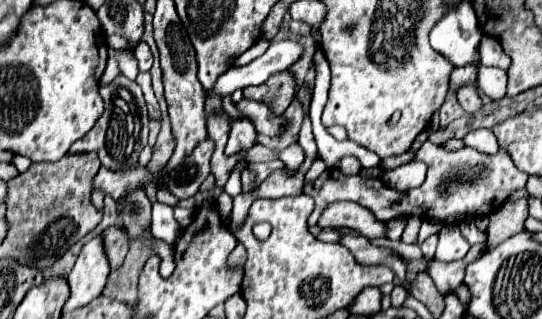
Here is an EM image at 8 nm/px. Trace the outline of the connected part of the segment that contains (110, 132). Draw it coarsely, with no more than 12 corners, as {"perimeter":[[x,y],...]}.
{"perimeter":[[119,73],[99,85],[105,103],[69,153],[95,151],[103,167],[129,171],[147,145],[141,87]]}

